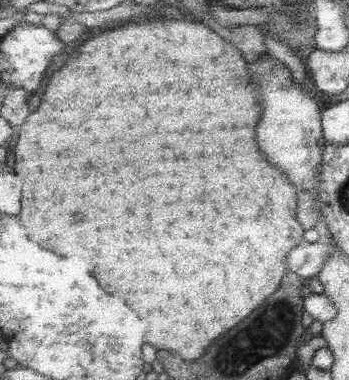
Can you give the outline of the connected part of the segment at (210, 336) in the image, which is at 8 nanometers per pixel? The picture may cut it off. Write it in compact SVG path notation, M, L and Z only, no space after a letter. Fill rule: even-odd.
M189 17L182 20L170 18L164 22L146 22L118 30L108 30L106 34L88 40L78 50L67 53L66 56L70 56L70 66L66 64L52 76L46 90L46 106L42 102L36 114L28 118L28 122L22 126L20 146L16 146L18 158L16 174L22 178L22 210L18 214L20 222L26 228L30 240L40 242L40 246L44 246L46 250L53 250L54 254L59 253L56 256L72 258L78 264L88 264L88 270L96 274L96 278L100 278L104 290L126 298L128 304L134 310L138 310L140 316L150 324L150 330L144 336L144 343L162 350L174 350L188 361L198 360L206 354L208 346L214 340L218 340L226 330L234 328L244 318L248 318L280 288L284 276L289 271L288 255L305 241L306 228L298 222L298 189L280 168L268 162L256 140L256 128L262 120L262 104L256 86L252 84L248 61L237 46L224 42L224 38L216 31ZM210 88L212 90L216 88L218 92L224 94L192 94L192 92L210 92ZM76 212L84 212L86 218L76 222L72 218Z

